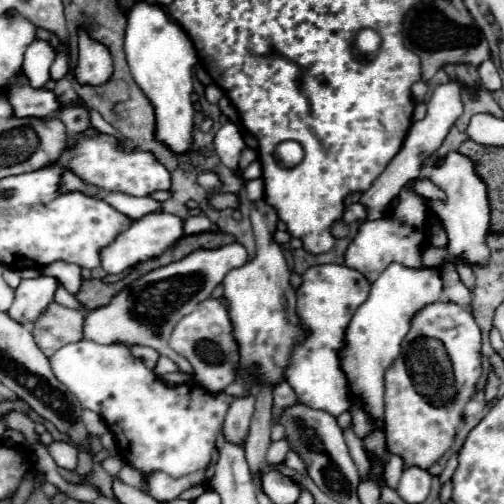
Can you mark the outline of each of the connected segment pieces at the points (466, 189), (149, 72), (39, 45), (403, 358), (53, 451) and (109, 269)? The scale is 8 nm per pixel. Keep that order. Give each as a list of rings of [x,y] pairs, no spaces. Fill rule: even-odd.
[[[450,153],[444,157],[444,163],[440,167],[436,165],[426,165],[420,177],[432,179],[444,193],[446,193],[446,203],[430,203],[434,215],[442,221],[442,227],[446,229],[448,235],[448,245],[446,247],[430,247],[424,253],[424,263],[428,267],[440,265],[442,261],[452,261],[452,263],[462,263],[468,267],[488,267],[490,263],[490,249],[486,243],[488,229],[490,229],[490,209],[488,209],[488,197],[486,197],[486,187],[482,179],[476,175],[474,163],[460,155],[460,153]],[[432,257],[438,257],[436,263],[432,263]]]
[[[146,1],[136,3],[136,7],[130,9],[128,13],[128,27],[126,27],[126,39],[124,39],[124,51],[126,51],[126,61],[130,67],[132,77],[136,79],[136,85],[148,95],[154,115],[156,115],[156,129],[154,129],[154,139],[162,143],[166,149],[170,149],[174,155],[184,155],[192,149],[194,145],[194,107],[192,107],[192,67],[198,63],[196,49],[192,47],[192,41],[188,35],[182,31],[178,23],[174,23],[158,5],[148,5]]]
[[[36,39],[34,43],[28,45],[24,53],[24,69],[29,69],[29,81],[32,82],[32,85],[37,85],[37,87],[42,87],[48,79],[50,79],[50,65],[54,61],[56,53],[54,49],[42,41],[42,39]]]
[[[432,303],[416,313],[402,343],[400,359],[386,373],[384,433],[388,451],[400,455],[404,469],[430,469],[450,449],[466,403],[482,375],[480,329],[472,313],[456,303]]]
[[[54,441],[52,445],[48,445],[48,451],[50,455],[58,461],[60,467],[68,467],[68,469],[74,469],[74,461],[68,461],[68,457],[76,457],[76,449],[68,449],[72,447],[70,443],[64,443],[64,441]]]
[[[150,213],[150,215],[144,215],[136,221],[132,221],[132,225],[118,233],[118,237],[100,249],[100,261],[102,261],[102,269],[106,273],[122,273],[124,269],[130,269],[134,267],[136,263],[144,261],[144,259],[152,259],[152,257],[158,257],[160,253],[164,253],[166,249],[170,249],[180,237],[182,237],[182,221],[174,215],[168,215],[168,213]]]

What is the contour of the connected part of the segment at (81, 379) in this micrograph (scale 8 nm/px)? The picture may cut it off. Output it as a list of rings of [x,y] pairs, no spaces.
[[[82,339],[60,347],[50,357],[50,365],[56,379],[66,385],[72,395],[76,395],[80,405],[98,413],[106,421],[126,463],[138,469],[144,477],[156,469],[166,471],[170,477],[184,477],[210,465],[220,427],[224,425],[224,415],[234,397],[226,395],[224,391],[214,395],[192,383],[172,387],[162,383],[160,379],[152,379],[152,371],[144,367],[144,363],[140,363],[140,359],[136,359],[126,345],[98,345]]]

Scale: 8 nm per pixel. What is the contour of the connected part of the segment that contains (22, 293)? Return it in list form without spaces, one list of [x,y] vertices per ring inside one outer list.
[[[36,277],[36,279],[22,279],[20,285],[16,287],[16,297],[14,303],[8,311],[10,319],[26,325],[28,321],[34,321],[48,303],[54,301],[54,291],[56,291],[58,281],[54,277]]]

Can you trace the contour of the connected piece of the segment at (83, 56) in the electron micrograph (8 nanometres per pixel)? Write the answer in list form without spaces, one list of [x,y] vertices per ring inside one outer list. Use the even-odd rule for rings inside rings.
[[[78,27],[78,65],[74,77],[82,85],[104,85],[114,71],[112,53],[106,45],[92,39],[84,27]]]

